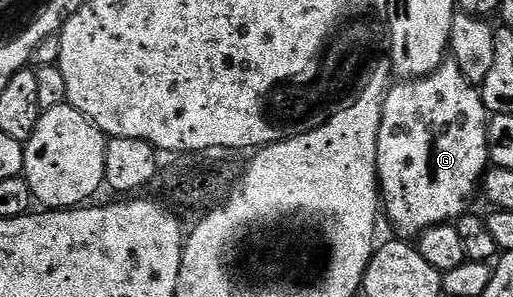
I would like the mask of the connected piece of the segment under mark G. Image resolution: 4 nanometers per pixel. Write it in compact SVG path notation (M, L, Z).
M452 59L444 60L431 75L400 80L383 98L378 131L377 163L380 196L398 240L411 241L433 226L453 223L472 210L482 179L490 166L488 155L489 114L480 90L461 74Z

